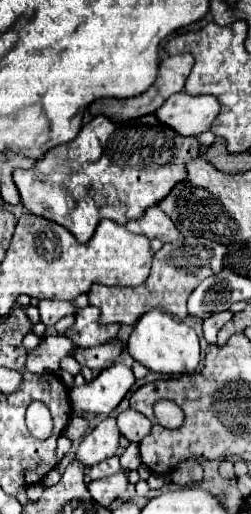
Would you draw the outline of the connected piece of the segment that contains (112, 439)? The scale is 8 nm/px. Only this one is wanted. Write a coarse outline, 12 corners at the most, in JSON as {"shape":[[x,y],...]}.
{"shape":[[113,416],[101,420],[81,442],[85,466],[115,456],[119,430]]}

